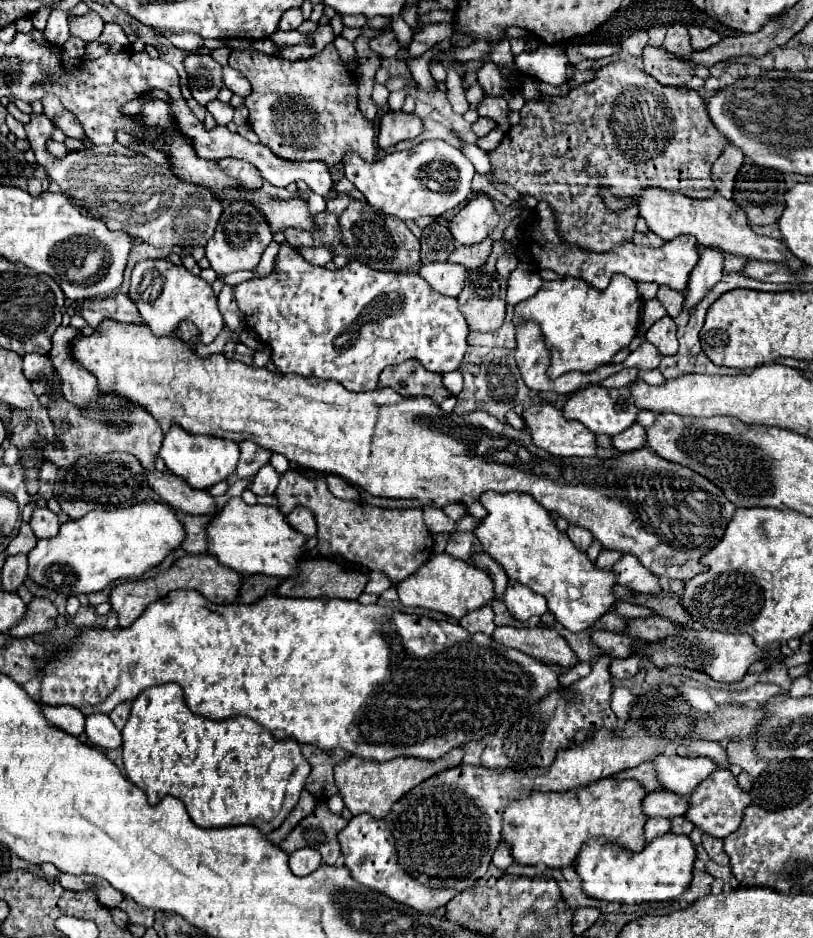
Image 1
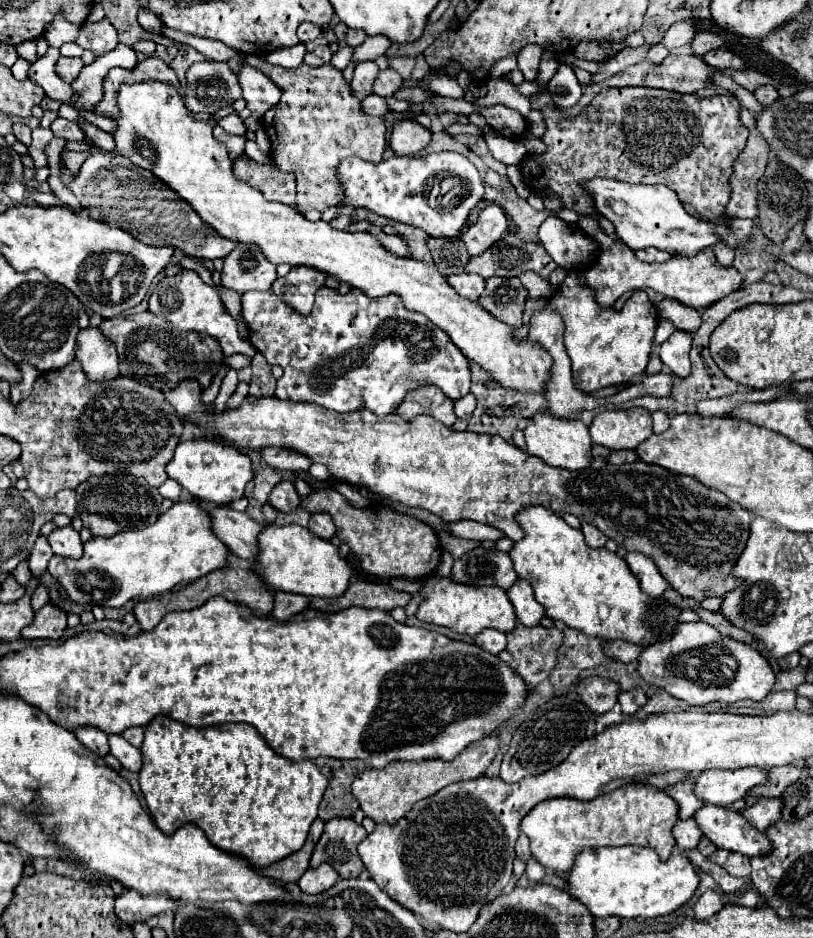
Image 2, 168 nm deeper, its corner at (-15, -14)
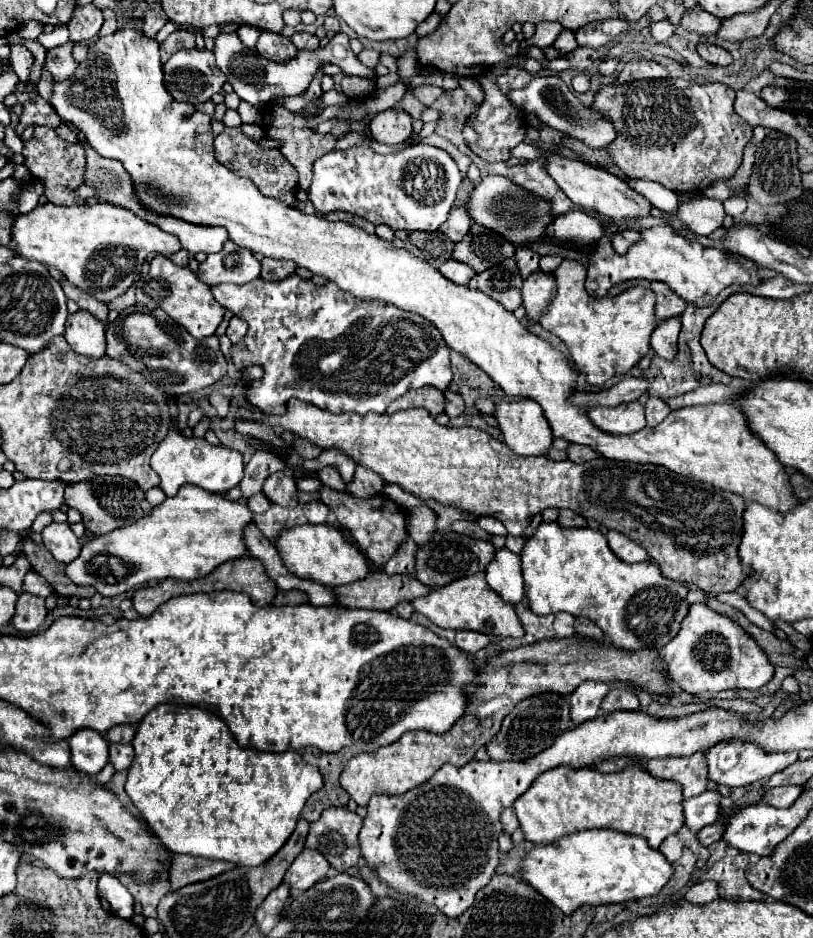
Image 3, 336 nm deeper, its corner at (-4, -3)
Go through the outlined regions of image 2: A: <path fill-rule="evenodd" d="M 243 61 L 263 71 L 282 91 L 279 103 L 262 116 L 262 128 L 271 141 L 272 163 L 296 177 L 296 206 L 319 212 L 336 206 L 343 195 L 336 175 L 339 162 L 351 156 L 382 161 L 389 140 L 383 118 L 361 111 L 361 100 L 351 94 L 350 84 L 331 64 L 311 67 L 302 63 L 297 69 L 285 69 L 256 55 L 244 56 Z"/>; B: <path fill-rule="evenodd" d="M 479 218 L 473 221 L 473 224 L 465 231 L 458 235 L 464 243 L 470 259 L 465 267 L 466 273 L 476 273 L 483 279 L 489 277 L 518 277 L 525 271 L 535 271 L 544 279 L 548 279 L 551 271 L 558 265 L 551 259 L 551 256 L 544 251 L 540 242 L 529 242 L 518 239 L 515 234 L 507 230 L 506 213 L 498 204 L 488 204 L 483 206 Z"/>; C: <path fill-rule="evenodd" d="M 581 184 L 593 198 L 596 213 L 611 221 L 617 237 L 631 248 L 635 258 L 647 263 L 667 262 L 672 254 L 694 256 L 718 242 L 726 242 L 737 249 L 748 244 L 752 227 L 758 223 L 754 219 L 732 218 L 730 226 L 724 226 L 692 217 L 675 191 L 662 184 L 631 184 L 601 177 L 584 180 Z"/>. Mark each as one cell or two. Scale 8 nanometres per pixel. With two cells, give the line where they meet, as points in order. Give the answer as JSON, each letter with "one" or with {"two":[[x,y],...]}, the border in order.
{"A":"one","B":{"two":[[508,232],[481,254],[470,257]]},"C":{"two":[[634,252],[638,248],[654,246],[672,253]]}}

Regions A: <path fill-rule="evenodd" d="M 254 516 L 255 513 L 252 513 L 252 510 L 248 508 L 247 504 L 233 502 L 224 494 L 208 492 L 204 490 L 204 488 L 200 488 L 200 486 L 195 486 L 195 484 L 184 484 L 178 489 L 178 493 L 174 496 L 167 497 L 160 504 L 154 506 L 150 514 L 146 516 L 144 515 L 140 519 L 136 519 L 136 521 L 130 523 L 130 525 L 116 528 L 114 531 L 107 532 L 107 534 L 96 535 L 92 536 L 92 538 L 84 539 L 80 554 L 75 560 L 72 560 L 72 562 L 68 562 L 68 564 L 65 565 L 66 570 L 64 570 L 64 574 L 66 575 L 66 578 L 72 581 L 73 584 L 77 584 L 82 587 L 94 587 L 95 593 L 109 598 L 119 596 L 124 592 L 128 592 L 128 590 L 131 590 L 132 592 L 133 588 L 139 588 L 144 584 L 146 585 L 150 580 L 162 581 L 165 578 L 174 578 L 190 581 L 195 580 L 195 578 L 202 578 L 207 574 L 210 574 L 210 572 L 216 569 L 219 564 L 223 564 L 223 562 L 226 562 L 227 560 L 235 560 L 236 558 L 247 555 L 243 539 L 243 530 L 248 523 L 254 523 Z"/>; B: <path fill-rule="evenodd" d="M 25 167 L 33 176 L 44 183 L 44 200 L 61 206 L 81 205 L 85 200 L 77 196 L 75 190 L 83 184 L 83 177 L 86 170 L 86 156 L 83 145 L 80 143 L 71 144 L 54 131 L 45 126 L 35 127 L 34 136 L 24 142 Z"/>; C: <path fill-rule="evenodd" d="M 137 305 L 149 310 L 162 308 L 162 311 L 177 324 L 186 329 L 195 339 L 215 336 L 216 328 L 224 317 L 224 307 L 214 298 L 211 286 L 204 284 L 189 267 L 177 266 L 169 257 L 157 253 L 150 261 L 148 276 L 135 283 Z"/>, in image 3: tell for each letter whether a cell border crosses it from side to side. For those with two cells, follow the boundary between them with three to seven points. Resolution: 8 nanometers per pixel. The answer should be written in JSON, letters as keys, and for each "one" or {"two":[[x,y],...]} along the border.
{"A":"one","B":"one","C":"one"}

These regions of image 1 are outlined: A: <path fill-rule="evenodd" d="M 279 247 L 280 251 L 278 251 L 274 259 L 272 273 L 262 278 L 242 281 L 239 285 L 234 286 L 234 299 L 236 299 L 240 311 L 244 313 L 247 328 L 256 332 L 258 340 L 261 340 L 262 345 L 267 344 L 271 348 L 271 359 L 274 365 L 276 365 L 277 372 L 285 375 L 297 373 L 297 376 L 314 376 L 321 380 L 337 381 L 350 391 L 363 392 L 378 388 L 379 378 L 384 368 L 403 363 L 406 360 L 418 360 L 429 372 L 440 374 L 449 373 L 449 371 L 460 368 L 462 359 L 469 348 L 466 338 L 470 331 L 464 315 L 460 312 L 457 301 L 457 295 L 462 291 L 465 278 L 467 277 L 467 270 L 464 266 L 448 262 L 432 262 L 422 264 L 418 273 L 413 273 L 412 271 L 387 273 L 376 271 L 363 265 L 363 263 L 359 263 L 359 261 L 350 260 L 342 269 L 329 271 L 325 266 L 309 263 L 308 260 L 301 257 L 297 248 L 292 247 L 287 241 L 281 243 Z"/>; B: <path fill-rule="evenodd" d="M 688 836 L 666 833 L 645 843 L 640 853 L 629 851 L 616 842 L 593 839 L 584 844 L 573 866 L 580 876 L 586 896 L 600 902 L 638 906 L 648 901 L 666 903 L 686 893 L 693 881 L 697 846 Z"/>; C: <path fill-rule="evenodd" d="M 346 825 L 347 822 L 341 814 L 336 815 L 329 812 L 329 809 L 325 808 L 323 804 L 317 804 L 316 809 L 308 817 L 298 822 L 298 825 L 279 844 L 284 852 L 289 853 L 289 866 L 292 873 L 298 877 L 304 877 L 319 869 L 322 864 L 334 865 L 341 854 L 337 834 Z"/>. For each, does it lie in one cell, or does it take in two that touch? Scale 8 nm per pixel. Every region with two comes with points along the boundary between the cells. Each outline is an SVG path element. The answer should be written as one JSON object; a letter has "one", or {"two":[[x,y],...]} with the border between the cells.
{"A":{"two":[[417,274],[437,292],[456,298]]},"B":"one","C":{"two":[[289,854],[297,848],[311,846],[320,854],[323,863]]}}

